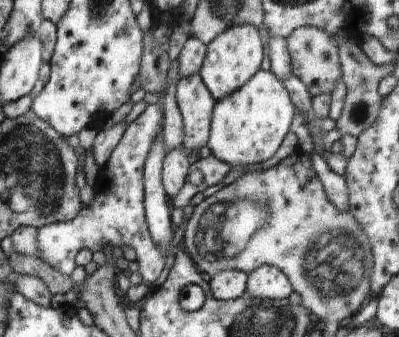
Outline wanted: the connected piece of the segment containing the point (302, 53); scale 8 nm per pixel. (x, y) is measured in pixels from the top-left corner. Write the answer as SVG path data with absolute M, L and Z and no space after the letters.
M301 26L287 36L286 41L292 58L292 73L305 84L310 93L332 92L335 83L342 77L337 40L334 36L315 26Z

